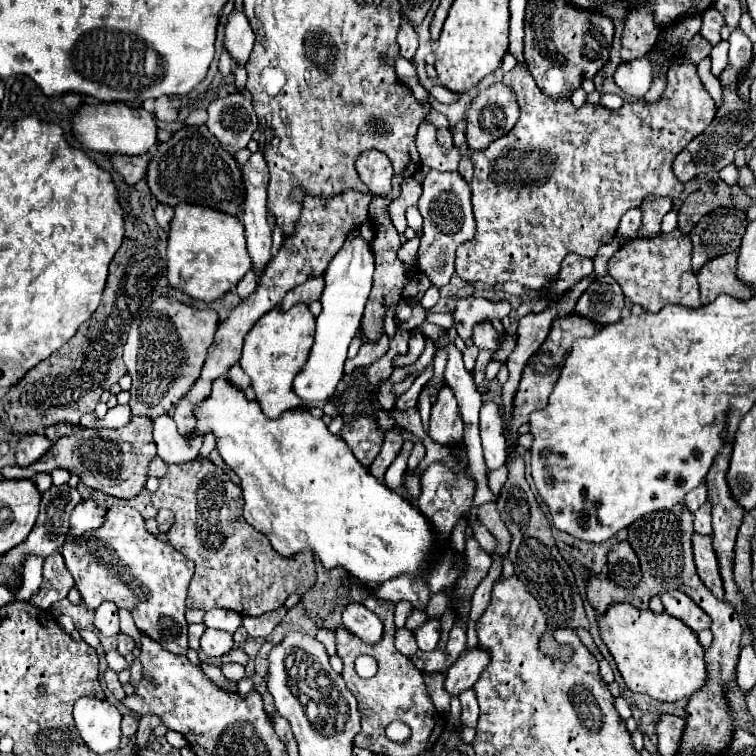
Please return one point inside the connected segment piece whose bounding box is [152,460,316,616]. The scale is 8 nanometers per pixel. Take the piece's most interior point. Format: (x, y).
(236, 569)

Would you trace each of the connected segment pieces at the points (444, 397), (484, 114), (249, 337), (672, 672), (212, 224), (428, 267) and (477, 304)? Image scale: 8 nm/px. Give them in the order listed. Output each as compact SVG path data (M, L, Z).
M446 383L440 389L437 400L432 406L428 436L442 446L452 446L462 442L464 422L454 393Z
M494 82L472 100L466 122L470 150L484 150L490 142L508 134L518 122L518 100L504 82Z
M294 304L288 312L276 306L272 312L266 312L246 334L240 366L250 376L256 400L268 418L278 418L282 412L302 404L302 400L292 392L292 380L302 370L312 342L314 316L308 310L308 304Z
M610 604L610 608L598 616L598 630L632 692L648 694L660 702L676 702L690 698L704 686L704 648L696 634L678 618L666 612L654 614L652 610L640 610L632 604Z
M178 204L168 230L168 282L188 296L212 302L236 288L252 268L246 252L244 226L236 216L198 204Z
M430 170L426 180L422 182L422 196L418 202L420 214L424 218L424 238L418 250L418 266L420 272L438 288L446 286L454 274L454 256L456 248L468 240L472 240L476 232L476 222L472 214L470 202L470 186L458 172L440 172Z
M478 296L458 298L456 306L454 306L454 328L462 340L468 340L472 336L472 328L478 322L492 320L492 318L502 320L504 316L510 314L510 310L512 310L512 306L508 300L490 302L486 298L478 298Z

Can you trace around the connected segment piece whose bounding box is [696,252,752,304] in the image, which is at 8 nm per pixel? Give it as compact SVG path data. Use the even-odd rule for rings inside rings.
M736 252L732 254L724 254L716 260L710 260L708 264L704 264L704 268L700 268L698 282L700 282L700 300L702 304L710 304L712 300L716 300L720 294L728 294L740 300L746 300L752 296L750 288L744 286L734 270L736 270Z

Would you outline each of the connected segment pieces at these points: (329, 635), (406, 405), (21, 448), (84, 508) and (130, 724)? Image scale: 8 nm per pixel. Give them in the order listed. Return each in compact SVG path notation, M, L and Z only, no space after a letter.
M321 629L318 631L316 638L324 644L329 656L337 654L335 635L333 631L329 629Z
M433 362L416 378L409 390L397 398L394 408L397 410L407 410L416 407L419 393L432 378L432 375Z
M22 434L16 444L16 464L18 466L30 466L34 464L52 442L42 434Z
M88 498L82 500L80 504L76 504L76 508L72 510L70 516L70 528L68 528L68 536L66 540L74 540L78 542L86 532L96 530L104 524L104 516L106 516L106 506L100 506L96 500Z
M126 714L122 718L122 734L128 736L128 738L132 738L136 734L136 730L138 730L138 718L132 716L132 714Z

